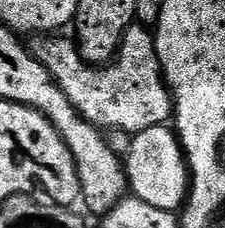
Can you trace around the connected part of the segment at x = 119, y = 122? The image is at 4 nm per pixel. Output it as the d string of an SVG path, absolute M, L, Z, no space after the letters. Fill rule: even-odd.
M141 24L129 26L124 32L122 43L118 49L116 60L104 66L91 66L82 59L77 45L62 36L46 36L38 47L33 47L32 53L35 58L48 68L52 80L62 89L64 96L78 109L78 116L97 126L103 132L119 130L125 136L133 136L144 132L153 126L161 126L169 123L172 118L172 99L170 89L166 86L166 80L162 77L162 65L156 52L154 35L147 27Z

